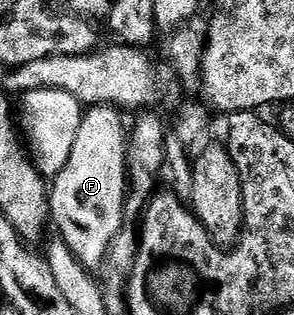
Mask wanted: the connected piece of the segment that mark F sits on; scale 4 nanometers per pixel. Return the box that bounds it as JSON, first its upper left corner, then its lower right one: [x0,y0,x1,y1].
[49,105,128,271]

